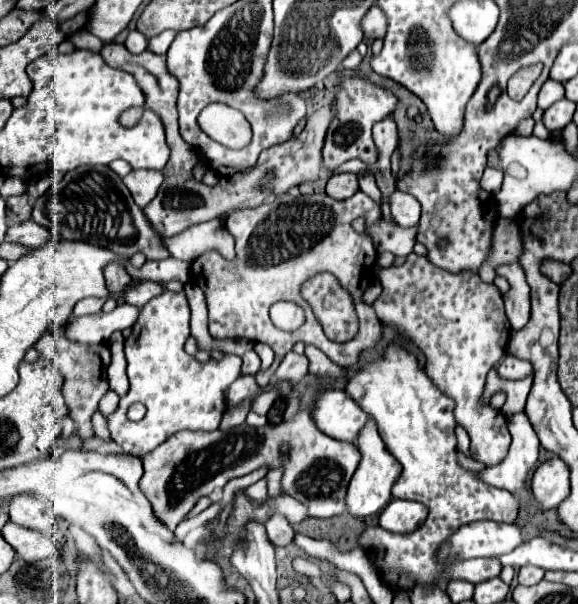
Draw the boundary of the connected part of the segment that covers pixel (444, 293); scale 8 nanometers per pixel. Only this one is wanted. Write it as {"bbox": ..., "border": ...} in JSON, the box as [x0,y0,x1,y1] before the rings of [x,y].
{"bbox":[373,254,511,466],"border":[[[411,254],[403,266],[381,268],[377,280],[383,286],[383,294],[373,302],[379,320],[423,352],[427,376],[455,400],[455,418],[471,436],[473,458],[485,466],[499,464],[511,444],[507,416],[481,402],[487,372],[505,356],[511,334],[499,288],[467,272],[449,274],[417,254]]]}

